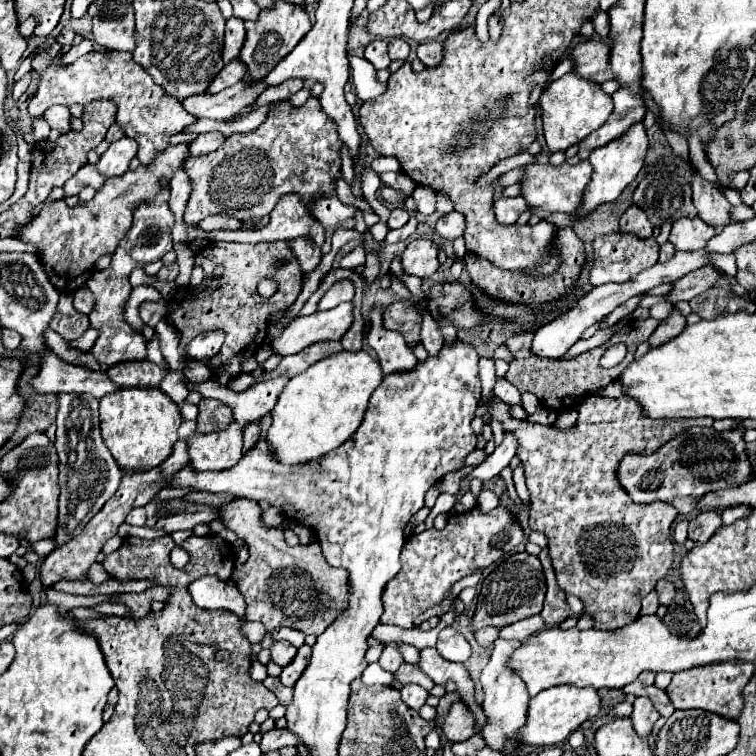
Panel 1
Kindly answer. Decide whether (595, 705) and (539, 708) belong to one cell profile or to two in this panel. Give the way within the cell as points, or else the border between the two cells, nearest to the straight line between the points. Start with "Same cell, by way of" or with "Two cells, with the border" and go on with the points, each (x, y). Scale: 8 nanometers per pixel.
Same cell, by way of (545, 704)

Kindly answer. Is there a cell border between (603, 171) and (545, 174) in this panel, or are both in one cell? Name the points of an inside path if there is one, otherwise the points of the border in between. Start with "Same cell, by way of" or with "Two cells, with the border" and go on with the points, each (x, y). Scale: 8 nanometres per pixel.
Two cells, with the border (545, 220), (552, 213), (572, 214), (582, 206), (584, 191), (587, 189), (594, 172), (593, 165), (588, 160)

